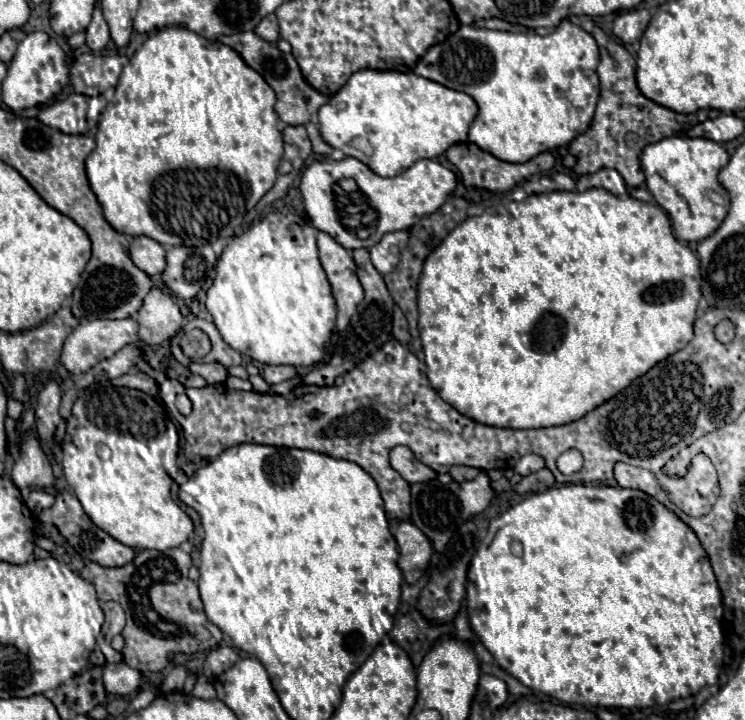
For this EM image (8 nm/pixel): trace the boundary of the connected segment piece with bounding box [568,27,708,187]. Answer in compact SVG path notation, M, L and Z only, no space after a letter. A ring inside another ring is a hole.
M594 27L592 35L600 47L600 65L596 69L600 77L600 99L590 127L584 133L580 133L576 139L572 139L568 145L568 151L578 159L572 169L578 175L586 175L586 173L596 173L600 167L612 167L622 175L626 185L640 187L644 183L644 173L640 167L642 149L650 143L658 143L666 137L678 135L694 127L696 123L706 121L708 111L700 109L690 115L676 113L644 97L636 85L634 57L620 43L610 39L600 27ZM612 53L622 53L622 61L618 63L618 59Z

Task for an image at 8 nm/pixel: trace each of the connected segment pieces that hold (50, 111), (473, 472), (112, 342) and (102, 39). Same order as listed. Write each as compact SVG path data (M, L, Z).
M75 93L60 103L42 109L36 118L45 125L58 127L62 133L85 134L97 126L107 103L103 95L88 97Z
M452 467L450 469L450 475L452 475L452 479L454 481L458 481L458 483L464 483L464 481L470 481L470 479L474 479L476 475L480 475L482 471L480 469L474 469L474 467Z
M94 319L88 323L80 323L64 343L62 363L72 375L82 375L96 363L112 357L124 345L138 341L138 323L134 319Z
M96 7L96 9L94 9L92 23L90 23L88 29L86 29L86 45L88 45L92 51L102 51L108 41L110 41L108 23L106 23L100 7Z

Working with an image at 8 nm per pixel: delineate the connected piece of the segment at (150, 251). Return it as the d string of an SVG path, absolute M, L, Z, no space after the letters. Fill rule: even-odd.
M144 235L132 237L130 241L130 259L138 269L142 269L148 275L158 275L166 267L166 251L160 243L154 239L148 239Z

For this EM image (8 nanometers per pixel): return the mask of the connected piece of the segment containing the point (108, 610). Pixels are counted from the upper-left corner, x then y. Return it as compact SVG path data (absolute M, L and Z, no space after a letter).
M108 601L102 603L102 611L106 615L106 621L101 628L101 634L106 637L106 641L110 641L114 635L122 633L124 629L124 609L116 601Z

